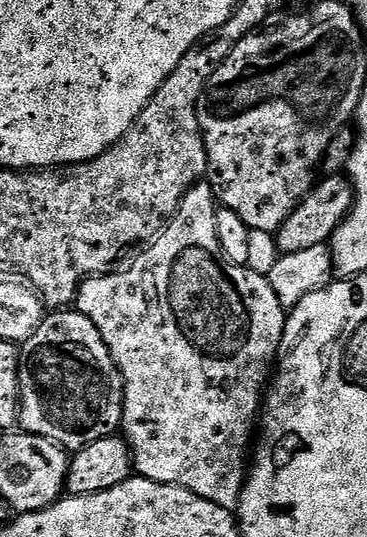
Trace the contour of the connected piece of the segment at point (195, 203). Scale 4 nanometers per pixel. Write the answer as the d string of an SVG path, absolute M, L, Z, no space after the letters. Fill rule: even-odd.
M208 182L195 183L187 190L182 205L167 222L166 229L139 253L143 254L123 274L107 272L101 276L91 276L82 283L81 289L78 290L76 310L79 314L89 316L92 324L96 324L96 328L106 342L106 347L110 350L110 355L114 357L114 363L122 373L126 404L121 429L132 447L137 473L153 482L188 488L196 492L196 496L204 500L212 500L212 504L234 512L242 501L242 490L246 487L248 477L246 453L249 450L251 453L252 443L256 438L256 427L260 422L260 411L264 406L264 395L267 393L272 371L279 361L280 351L284 346L288 310L282 306L267 275L257 274L249 266L237 266L226 257L219 236L218 211L218 196L213 185Z

